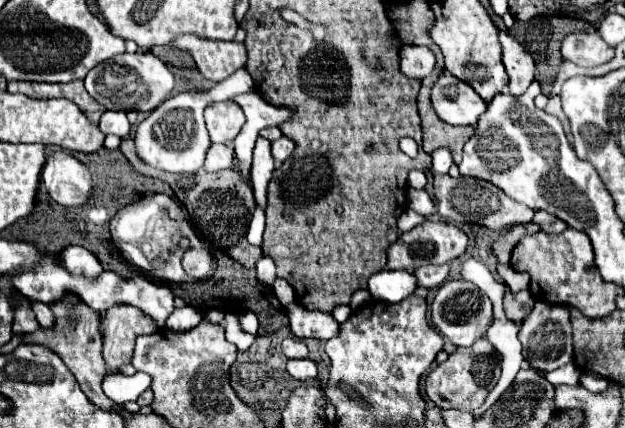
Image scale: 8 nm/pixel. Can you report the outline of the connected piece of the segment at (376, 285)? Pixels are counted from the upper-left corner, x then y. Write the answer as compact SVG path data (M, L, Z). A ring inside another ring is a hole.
M383 269L369 277L369 293L387 303L399 303L415 291L415 275L409 271Z

